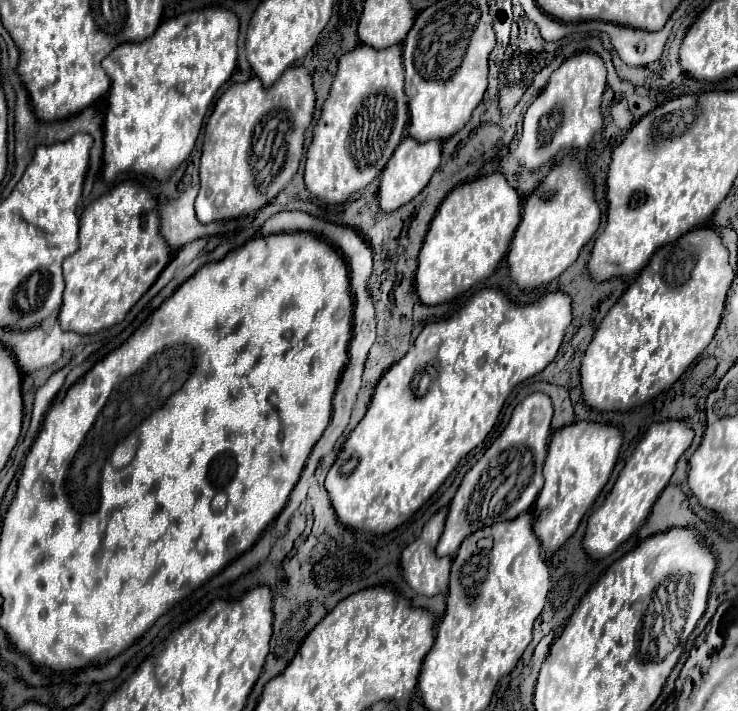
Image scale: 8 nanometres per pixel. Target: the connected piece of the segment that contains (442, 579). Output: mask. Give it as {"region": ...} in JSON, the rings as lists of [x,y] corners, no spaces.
{"region":[[[446,508],[438,510],[438,512],[426,522],[420,538],[414,540],[410,546],[406,546],[404,552],[402,552],[402,558],[400,558],[404,580],[406,580],[408,586],[410,586],[416,594],[420,594],[420,596],[428,596],[428,598],[430,598],[430,596],[436,596],[436,594],[444,594],[444,592],[448,590],[448,576],[450,576],[452,558],[438,558],[438,556],[434,554],[436,544],[438,544],[442,532],[444,532],[446,514],[448,514]]]}

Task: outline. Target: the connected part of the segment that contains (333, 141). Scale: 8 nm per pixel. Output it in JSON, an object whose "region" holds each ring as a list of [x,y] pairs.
{"region":[[[358,44],[338,60],[330,94],[306,154],[306,188],[328,204],[342,204],[384,170],[404,136],[406,122],[408,100],[404,94],[402,48],[374,50]]]}

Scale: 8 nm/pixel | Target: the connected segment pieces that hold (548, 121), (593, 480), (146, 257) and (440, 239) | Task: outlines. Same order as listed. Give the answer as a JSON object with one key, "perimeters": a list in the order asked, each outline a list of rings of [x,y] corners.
{"perimeters":[[[[582,52],[582,54],[574,54],[574,56],[566,58],[562,62],[562,66],[552,72],[546,88],[534,100],[534,104],[530,104],[530,108],[524,116],[524,132],[522,132],[520,144],[516,148],[516,158],[520,160],[520,164],[526,170],[534,170],[534,168],[546,164],[548,160],[552,160],[554,154],[564,148],[586,148],[590,144],[592,136],[602,128],[600,102],[602,102],[604,90],[606,90],[606,66],[598,54]]],[[[574,422],[560,430],[556,430],[550,438],[548,458],[544,464],[544,488],[538,494],[538,500],[534,504],[534,532],[540,538],[540,544],[546,552],[556,552],[578,528],[582,516],[592,508],[598,494],[602,492],[604,484],[608,482],[614,464],[618,460],[618,452],[622,446],[622,430],[618,426],[610,424],[598,424],[598,422]]],[[[124,182],[118,184],[108,194],[100,196],[92,202],[80,216],[80,248],[74,256],[64,260],[64,304],[60,310],[60,326],[62,330],[78,332],[78,334],[92,334],[102,328],[110,328],[120,324],[130,308],[146,294],[146,290],[156,282],[160,272],[170,262],[170,248],[160,232],[160,210],[158,200],[140,184]]],[[[494,172],[490,176],[482,176],[482,178],[476,178],[472,182],[466,182],[462,186],[454,188],[440,204],[440,208],[430,224],[430,230],[426,234],[420,256],[418,256],[416,294],[420,298],[420,302],[426,306],[444,304],[444,302],[460,296],[474,284],[490,278],[492,272],[498,268],[500,260],[506,256],[518,224],[520,224],[520,194],[508,184],[508,180],[504,178],[502,172]]]]}

